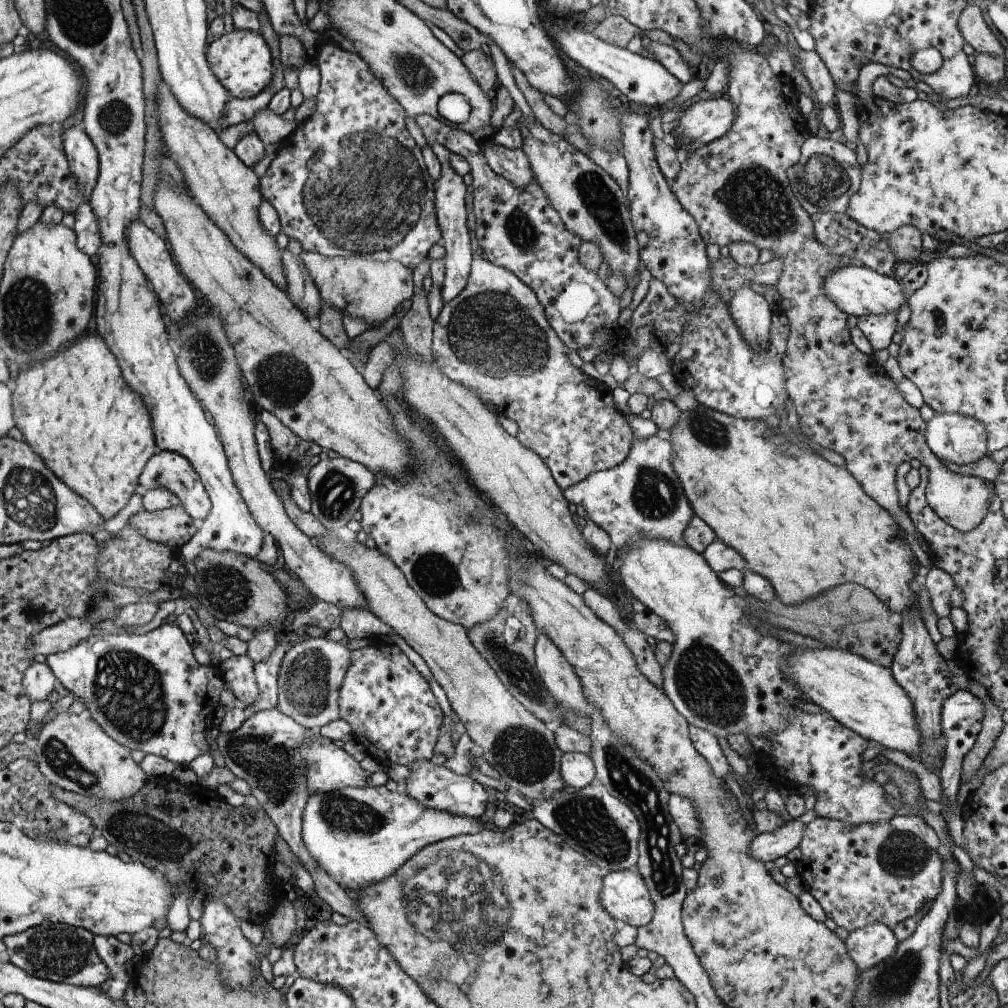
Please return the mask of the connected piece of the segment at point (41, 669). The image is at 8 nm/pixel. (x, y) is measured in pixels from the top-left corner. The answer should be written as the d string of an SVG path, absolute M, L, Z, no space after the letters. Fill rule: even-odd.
M38 658L23 674L23 687L32 701L48 698L52 694L56 677L50 667Z

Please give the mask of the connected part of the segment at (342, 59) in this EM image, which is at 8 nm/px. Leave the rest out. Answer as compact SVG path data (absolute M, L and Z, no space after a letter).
M321 41L314 57L321 72L321 85L317 94L316 110L302 123L298 123L292 134L282 141L282 147L277 149L276 157L271 161L266 174L259 178L263 200L274 205L280 217L281 231L289 238L301 244L304 251L320 253L327 257L349 257L354 254L370 256L377 261L400 261L406 268L414 270L420 261L428 256L428 251L442 239L438 230L436 210L434 210L434 182L430 180L431 173L426 170L420 148L414 144L412 136L406 130L406 112L395 98L392 98L379 78L377 78L359 53L349 52L325 41Z

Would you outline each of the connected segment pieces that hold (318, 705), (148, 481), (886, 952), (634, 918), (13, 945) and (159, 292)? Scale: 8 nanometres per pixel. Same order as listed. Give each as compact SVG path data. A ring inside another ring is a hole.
M301 636L283 656L279 668L279 710L287 713L305 729L318 730L339 719L339 690L350 666L346 641L336 642L326 637Z
M157 450L144 467L139 478L140 491L149 491L158 487L171 490L180 499L181 505L187 509L196 522L202 522L211 511L211 497L203 484L202 477L194 465L184 455L169 451Z
M874 923L849 932L845 945L860 971L875 967L895 953L900 940L885 924Z
M636 868L606 874L601 903L620 925L643 927L655 916L648 884Z
M64 923L44 924L2 939L6 946L5 958L32 976L66 983L77 987L99 987L107 982L110 969L100 958L94 945L94 934L85 928L74 928Z
M134 220L127 230L128 249L130 254L137 260L139 267L147 274L148 280L152 281L152 288L155 288L156 296L160 297L160 302L164 305L164 312L168 318L178 322L196 308L196 296L186 282L186 278L178 272L174 264L173 254L170 254L166 242L160 236L156 236L150 228L146 228L142 220Z

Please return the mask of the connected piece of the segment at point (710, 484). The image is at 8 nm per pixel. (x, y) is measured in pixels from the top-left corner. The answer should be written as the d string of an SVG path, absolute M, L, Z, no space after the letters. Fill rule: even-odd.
M699 404L694 410L681 412L678 422L667 436L675 450L673 467L683 484L688 500L691 501L692 506L695 508L696 516L699 516L714 530L718 540L722 541L726 546L732 546L736 552L739 552L744 557L747 564L746 568L765 576L772 583L776 600L780 601L781 604L799 605L800 603L808 603L814 599L814 596L818 596L818 594L822 594L822 592L826 592L826 590L830 590L834 586L840 586L844 582L856 582L856 584L866 586L868 590L872 590L898 619L906 612L916 608L916 594L910 589L910 582L916 576L915 567L917 564L913 559L916 558L919 562L919 556L911 551L906 541L900 539L901 530L894 517L890 516L887 510L884 510L873 498L870 498L864 492L864 489L858 484L852 474L846 470L846 467L833 465L811 450L801 450L795 446L777 446L777 448L774 448L768 442L768 438L766 438L766 434L772 435L772 428L766 426L766 422L760 419L737 419L727 413L721 413ZM780 448L794 450L790 454L794 454L793 458L798 455L800 462L786 460L788 456L782 454Z

